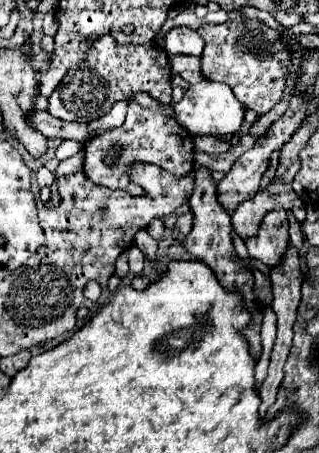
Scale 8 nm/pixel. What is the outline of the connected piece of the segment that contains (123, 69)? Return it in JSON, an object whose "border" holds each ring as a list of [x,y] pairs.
{"border":[[[101,35],[101,39],[97,39],[91,45],[87,59],[79,67],[73,67],[63,77],[63,83],[59,83],[59,87],[53,91],[53,95],[49,97],[49,109],[47,111],[53,117],[65,119],[65,121],[91,121],[91,119],[97,119],[97,117],[109,113],[109,109],[115,101],[129,99],[135,91],[147,91],[149,95],[153,95],[161,103],[171,103],[171,67],[169,67],[167,53],[157,43],[119,45],[111,35]]]}

